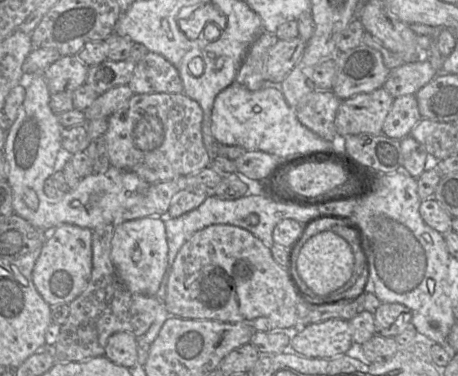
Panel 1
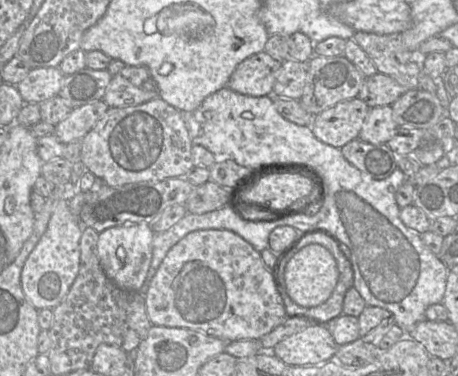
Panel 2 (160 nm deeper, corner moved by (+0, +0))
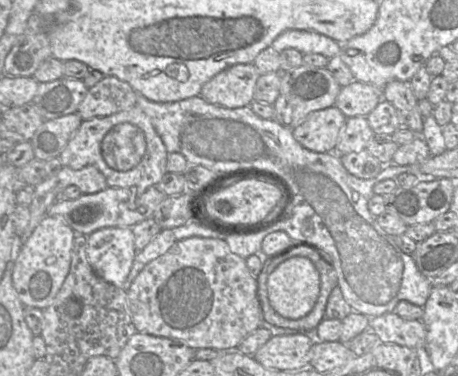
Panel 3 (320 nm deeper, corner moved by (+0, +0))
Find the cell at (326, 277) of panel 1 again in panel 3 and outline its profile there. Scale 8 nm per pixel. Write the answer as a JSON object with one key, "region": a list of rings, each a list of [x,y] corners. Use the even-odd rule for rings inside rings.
{"region":[[[296,256],[273,268],[267,279],[268,299],[271,307],[282,317],[298,319],[307,315],[320,294],[320,274],[307,257]]]}

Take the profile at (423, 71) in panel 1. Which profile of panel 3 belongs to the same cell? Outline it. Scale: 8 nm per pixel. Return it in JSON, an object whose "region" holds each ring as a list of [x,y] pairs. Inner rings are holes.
{"region":[[[355,81],[341,87],[334,106],[347,117],[366,117],[384,99],[383,89]]]}

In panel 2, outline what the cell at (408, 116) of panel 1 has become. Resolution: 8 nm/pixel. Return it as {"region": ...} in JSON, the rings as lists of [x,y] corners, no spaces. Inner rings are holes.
{"region":[[[390,105],[373,107],[370,108],[358,139],[371,144],[386,143],[397,129]]]}

